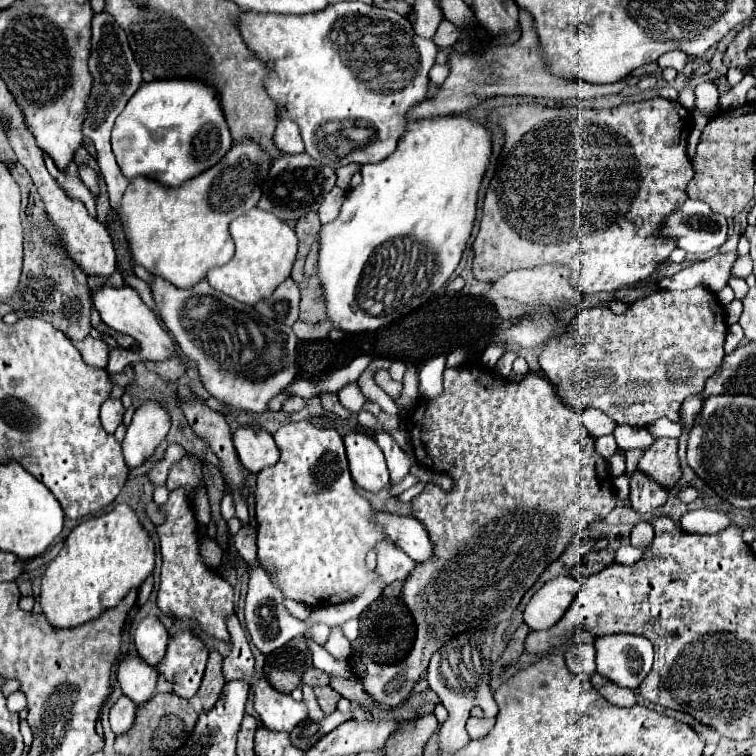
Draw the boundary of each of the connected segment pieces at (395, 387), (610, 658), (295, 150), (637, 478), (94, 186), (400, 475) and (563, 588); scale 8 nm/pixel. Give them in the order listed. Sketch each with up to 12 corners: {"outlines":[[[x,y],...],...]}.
{"outlines":[[[378,370],[380,386],[390,398],[400,398],[402,382],[394,382],[388,370]],[[596,638],[598,674],[636,690],[652,670],[652,642]],[[290,118],[278,122],[274,142],[286,154],[304,152],[300,128]],[[642,472],[630,478],[630,504],[636,512],[664,506],[668,490]],[[82,166],[80,178],[92,190],[98,194],[98,180],[94,170]],[[376,432],[386,456],[390,482],[400,484],[416,458],[402,452],[386,432]],[[574,576],[546,582],[524,610],[530,630],[548,630],[574,602]]]}

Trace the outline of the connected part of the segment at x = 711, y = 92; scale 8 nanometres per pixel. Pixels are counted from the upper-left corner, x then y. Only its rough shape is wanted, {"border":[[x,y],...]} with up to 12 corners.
{"border":[[714,82],[696,86],[696,108],[716,114],[718,88]]}

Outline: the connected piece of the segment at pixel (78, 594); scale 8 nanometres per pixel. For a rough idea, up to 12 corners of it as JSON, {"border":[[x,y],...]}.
{"border":[[136,514],[76,526],[48,564],[40,606],[74,628],[154,570]]}

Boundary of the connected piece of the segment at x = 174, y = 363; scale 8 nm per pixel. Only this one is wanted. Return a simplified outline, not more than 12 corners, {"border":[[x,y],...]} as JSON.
{"border":[[178,358],[166,362],[146,360],[148,370],[164,382],[178,382],[184,364]]}

